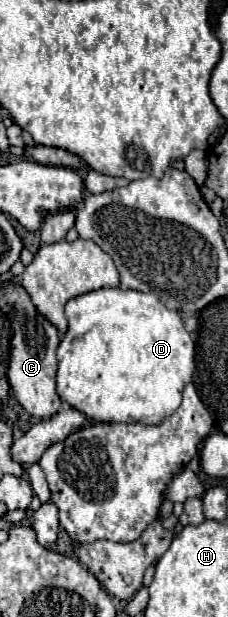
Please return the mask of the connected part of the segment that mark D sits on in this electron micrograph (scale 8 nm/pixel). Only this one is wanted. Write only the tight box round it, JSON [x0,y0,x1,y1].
[57,287,195,425]

